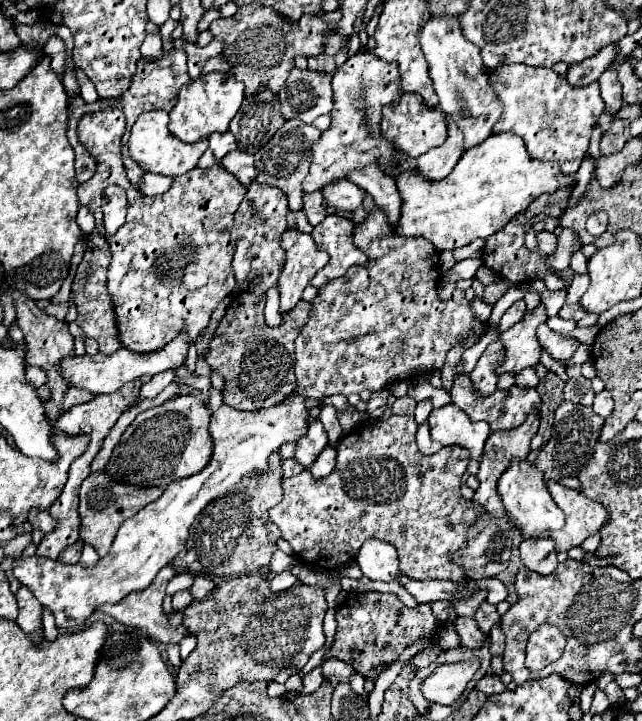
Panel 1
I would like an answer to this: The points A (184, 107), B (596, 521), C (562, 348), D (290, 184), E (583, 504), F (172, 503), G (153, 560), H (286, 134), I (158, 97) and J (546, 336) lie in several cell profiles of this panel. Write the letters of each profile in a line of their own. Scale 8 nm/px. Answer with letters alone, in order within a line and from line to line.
A
B E
C J
D H
F G
I

